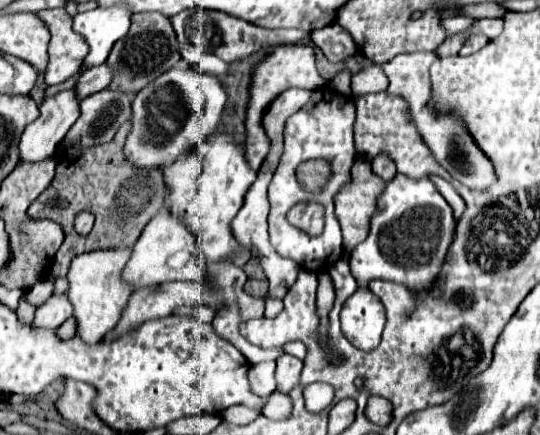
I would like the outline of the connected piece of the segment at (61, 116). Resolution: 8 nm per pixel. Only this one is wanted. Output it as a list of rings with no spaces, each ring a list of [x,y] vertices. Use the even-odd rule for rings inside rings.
[[[75,89],[59,91],[41,103],[41,117],[35,119],[21,135],[21,161],[43,161],[53,157],[71,125],[81,115]]]

